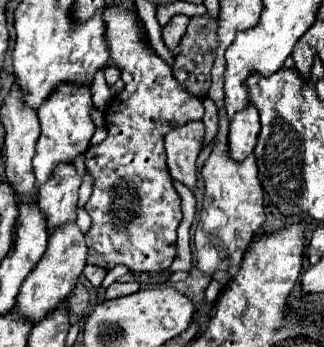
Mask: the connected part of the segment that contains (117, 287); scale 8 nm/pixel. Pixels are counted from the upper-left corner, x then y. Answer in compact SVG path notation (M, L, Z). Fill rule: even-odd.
M113 282L109 288L107 288L107 298L121 298L121 296L129 296L133 292L137 292L141 286L137 282Z

